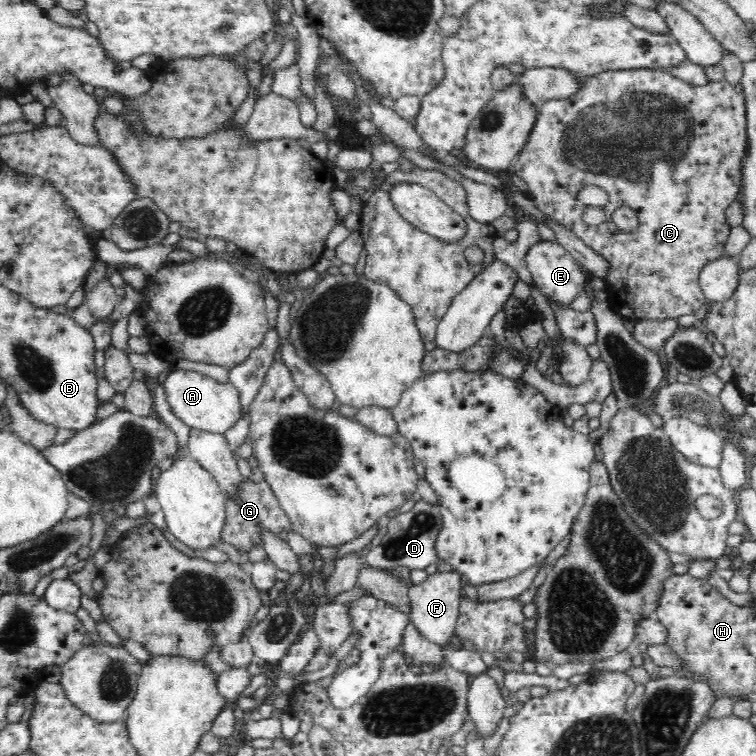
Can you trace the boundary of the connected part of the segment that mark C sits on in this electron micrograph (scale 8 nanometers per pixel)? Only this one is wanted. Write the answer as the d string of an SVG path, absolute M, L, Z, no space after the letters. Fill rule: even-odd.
M635 69L618 70L602 73L599 78L584 80L578 92L564 100L548 100L537 108L536 122L529 134L527 143L522 152L512 162L512 170L528 184L528 196L540 211L549 218L569 228L578 238L581 238L588 247L601 254L610 268L606 272L607 292L610 294L610 306L624 319L638 321L640 319L676 319L679 316L699 316L703 305L708 301L699 285L699 272L710 261L724 256L724 248L730 234L730 225L726 222L725 210L739 197L743 178L743 159L748 150L747 118L745 117L745 98L743 93L738 93L734 85L725 78L721 81L710 81L705 85L694 86L680 80L677 76L670 75L670 69ZM584 185L602 187L609 196L609 202L604 209L605 218L592 225L584 222L586 206L576 201L576 193ZM622 206L636 212L639 225L629 233L624 233L612 222L612 213Z

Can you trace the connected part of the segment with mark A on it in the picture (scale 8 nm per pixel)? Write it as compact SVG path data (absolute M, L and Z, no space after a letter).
M180 369L180 372L172 372L164 380L164 390L168 404L172 406L172 412L192 429L226 434L226 430L232 428L236 421L244 416L244 411L240 407L239 392L235 386L230 382L219 383L214 378L197 371Z

